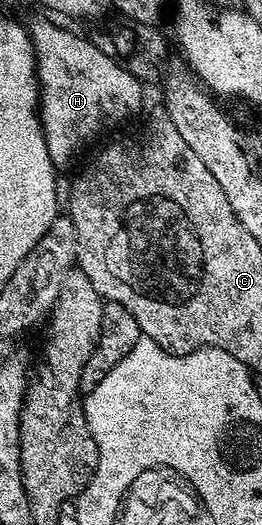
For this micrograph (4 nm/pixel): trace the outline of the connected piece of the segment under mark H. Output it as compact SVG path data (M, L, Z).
M51 20L29 24L31 50L35 54L35 77L39 80L39 121L45 134L45 146L56 169L63 167L94 138L98 132L127 120L143 104L144 85L113 58L101 54L86 35L78 36Z

